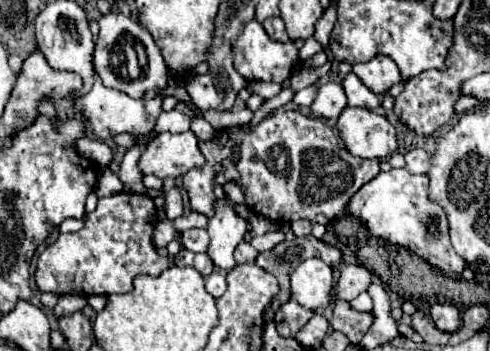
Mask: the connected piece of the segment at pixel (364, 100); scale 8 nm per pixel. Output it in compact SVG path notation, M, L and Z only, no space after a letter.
M348 73L344 77L342 87L348 97L348 107L366 107L366 109L380 107L380 97L374 95L368 87L364 87L364 83L354 73Z

